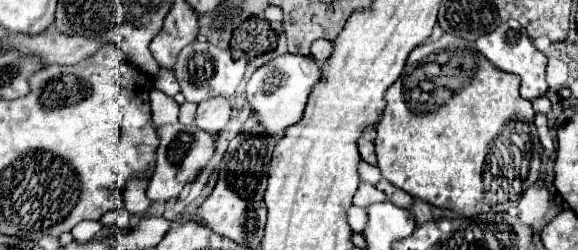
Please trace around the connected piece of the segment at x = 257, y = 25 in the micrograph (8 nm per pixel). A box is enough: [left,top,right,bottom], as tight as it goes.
[231,16,277,58]

